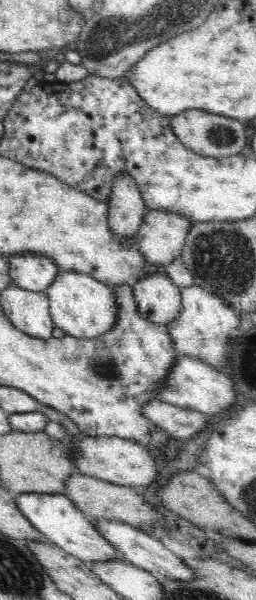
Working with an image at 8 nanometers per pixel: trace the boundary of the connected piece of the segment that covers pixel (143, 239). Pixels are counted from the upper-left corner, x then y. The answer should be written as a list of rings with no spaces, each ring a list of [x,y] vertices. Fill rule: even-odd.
[[[149,209],[136,232],[140,254],[154,265],[168,265],[180,258],[192,224],[180,213]]]

